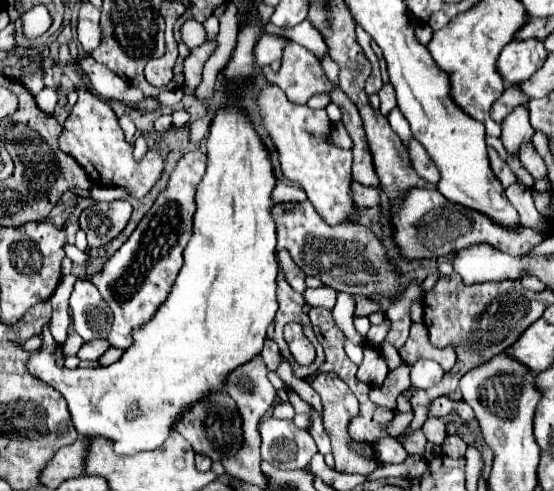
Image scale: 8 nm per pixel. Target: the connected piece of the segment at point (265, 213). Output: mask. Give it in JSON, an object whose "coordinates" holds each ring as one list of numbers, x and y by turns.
{"coordinates":[[231,102,231,104,225,104,225,106,219,106,217,112,215,112,215,118,211,122,211,128,209,128,209,138,207,138,207,170,197,186,197,194,195,194,195,204,197,204,197,210,195,210,195,216,193,216,193,236,183,252,183,268,167,296,167,300,159,306,159,310,155,312,155,316,141,328,141,330,135,330,133,332,133,346,125,350,125,354,121,356,119,362,111,364,111,366,99,366,99,368,75,368,75,370,69,370,69,368,59,368,55,366,55,340,51,336,49,331,49,322,43,327,43,346,41,346,41,352,35,354,27,368,33,376,37,376,39,380,51,384,55,390,59,390,63,394,63,398,67,400,67,406,69,406,69,412,71,412,71,420,79,432,79,436,83,438,91,438,91,436,105,436,105,438,111,438,113,444,115,444,115,452,117,454,137,454,137,452,143,452,143,450,155,450,169,434,169,428,173,426,175,418,195,400,207,396,209,392,215,392,223,386,223,380,227,378,227,374,241,366,243,362,249,362,253,356,257,356,263,348,263,342,265,342,265,332,267,332,267,326,273,322,275,318,275,312,277,312,277,300,275,300,275,278,277,278,277,270,279,270,279,264,277,264,277,258,275,258,275,220,271,218,271,208,275,206,273,198,271,198,271,192,277,184,277,178,275,178,275,172,273,172,273,164,271,164,271,154,269,150,265,148,263,140,259,138,247,110,239,104,239,102]]}

